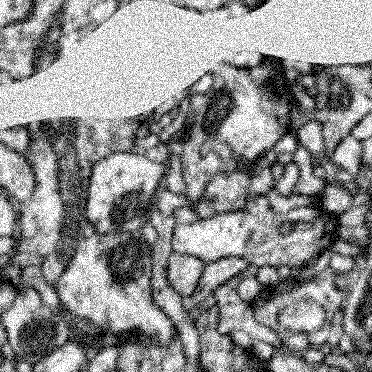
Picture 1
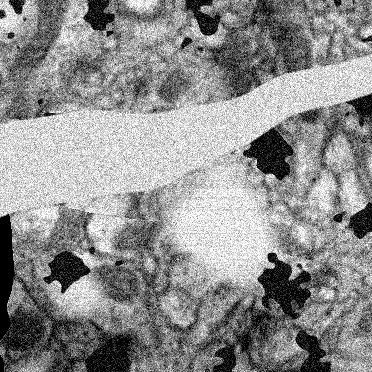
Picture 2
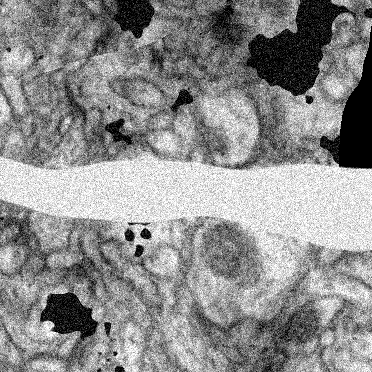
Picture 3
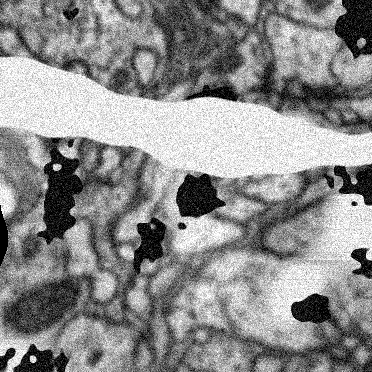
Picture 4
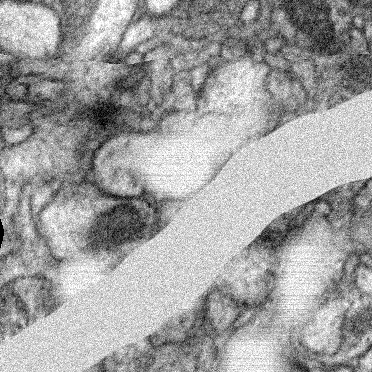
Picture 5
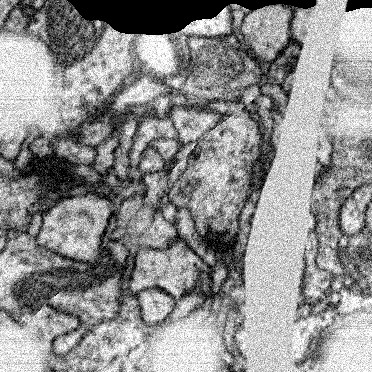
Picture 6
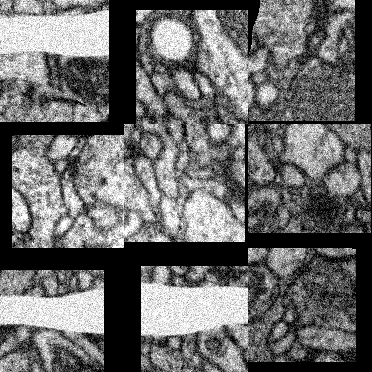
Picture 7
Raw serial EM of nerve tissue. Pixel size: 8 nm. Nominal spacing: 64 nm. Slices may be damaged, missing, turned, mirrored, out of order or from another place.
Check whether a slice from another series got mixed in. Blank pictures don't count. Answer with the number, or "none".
4

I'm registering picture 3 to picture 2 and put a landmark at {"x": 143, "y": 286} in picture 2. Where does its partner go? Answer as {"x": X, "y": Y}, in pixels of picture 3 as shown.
{"x": 194, "y": 245}

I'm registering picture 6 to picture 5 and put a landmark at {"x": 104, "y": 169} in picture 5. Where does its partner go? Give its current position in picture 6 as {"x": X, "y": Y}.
{"x": 54, "y": 229}

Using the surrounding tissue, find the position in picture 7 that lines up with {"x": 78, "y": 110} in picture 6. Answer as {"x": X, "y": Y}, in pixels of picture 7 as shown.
{"x": 241, "y": 117}

